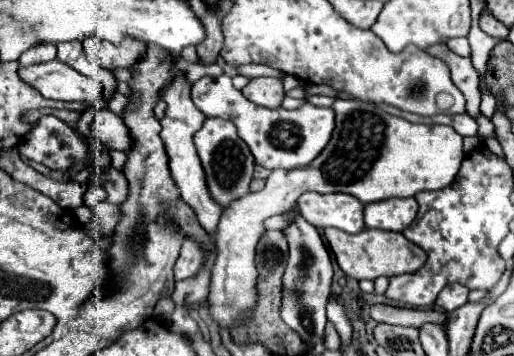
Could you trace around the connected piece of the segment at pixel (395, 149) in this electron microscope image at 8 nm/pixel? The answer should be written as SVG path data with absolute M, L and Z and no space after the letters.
M336 99L332 105L336 127L324 151L302 169L272 171L266 187L258 193L248 193L232 201L220 219L216 231L218 257L212 269L210 309L218 325L232 327L240 317L246 317L256 303L256 267L254 249L262 237L264 219L282 215L292 209L298 197L306 191L318 193L348 193L368 205L392 197L414 197L418 191L436 191L448 187L464 159L462 135L450 125L422 125L394 117L364 101Z

